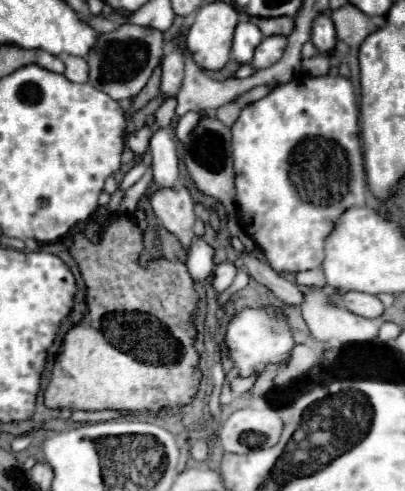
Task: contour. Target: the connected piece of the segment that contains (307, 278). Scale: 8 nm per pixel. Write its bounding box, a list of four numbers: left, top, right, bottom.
[297,270,325,286]

